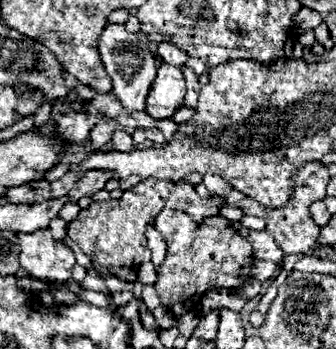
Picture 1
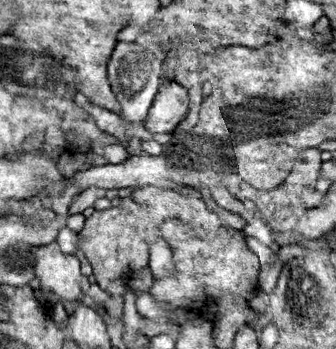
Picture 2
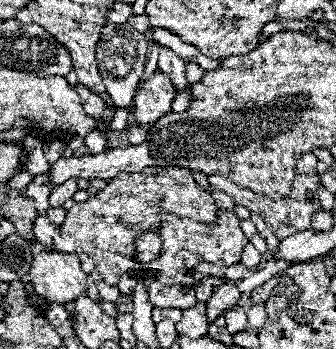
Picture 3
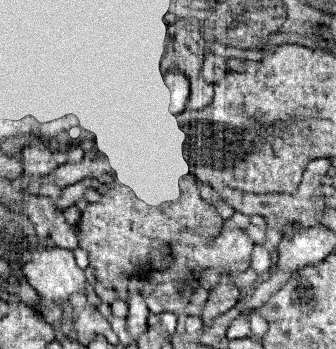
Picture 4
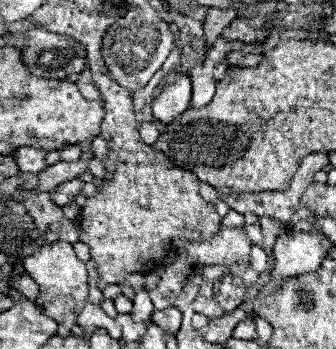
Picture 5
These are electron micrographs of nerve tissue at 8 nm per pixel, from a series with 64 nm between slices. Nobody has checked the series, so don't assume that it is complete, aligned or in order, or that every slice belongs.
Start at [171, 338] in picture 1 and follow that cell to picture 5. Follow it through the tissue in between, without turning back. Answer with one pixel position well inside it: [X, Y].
[152, 348]

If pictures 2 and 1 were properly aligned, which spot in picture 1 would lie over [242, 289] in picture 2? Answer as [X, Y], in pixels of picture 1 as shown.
[229, 277]

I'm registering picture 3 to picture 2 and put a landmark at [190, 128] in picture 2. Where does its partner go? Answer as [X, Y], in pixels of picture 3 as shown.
[175, 115]

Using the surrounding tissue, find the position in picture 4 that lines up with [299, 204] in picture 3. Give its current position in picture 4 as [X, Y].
[304, 202]

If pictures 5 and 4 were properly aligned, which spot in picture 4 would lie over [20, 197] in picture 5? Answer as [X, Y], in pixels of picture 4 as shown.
[23, 201]

